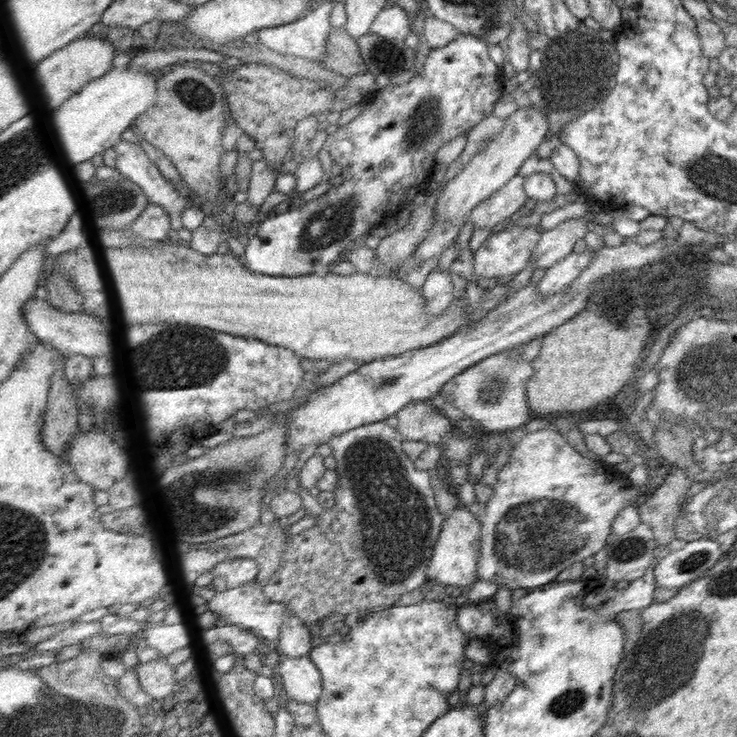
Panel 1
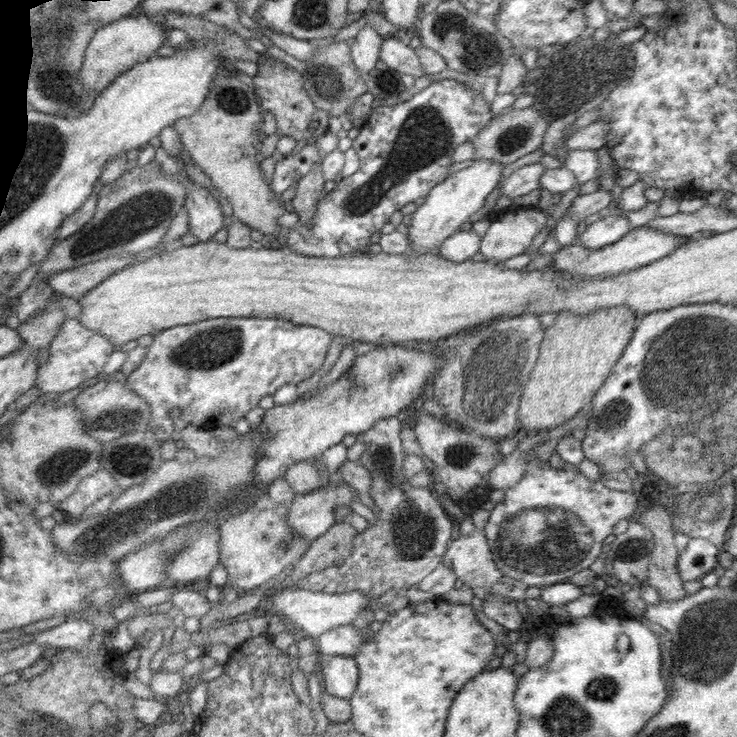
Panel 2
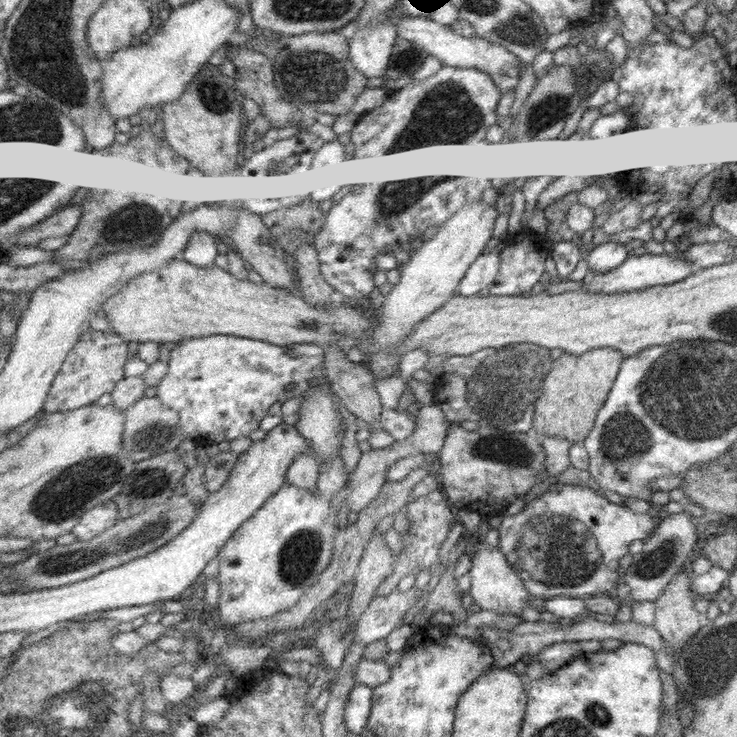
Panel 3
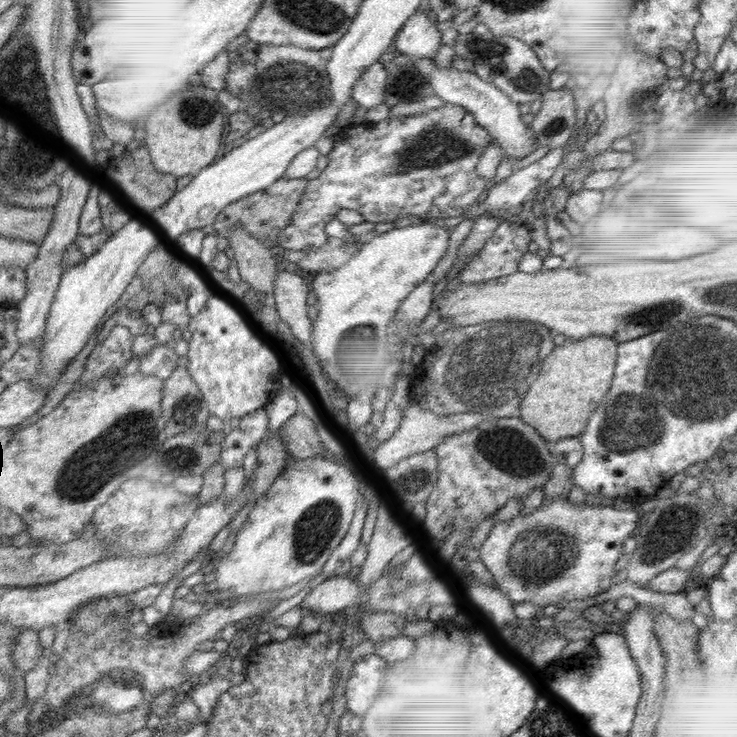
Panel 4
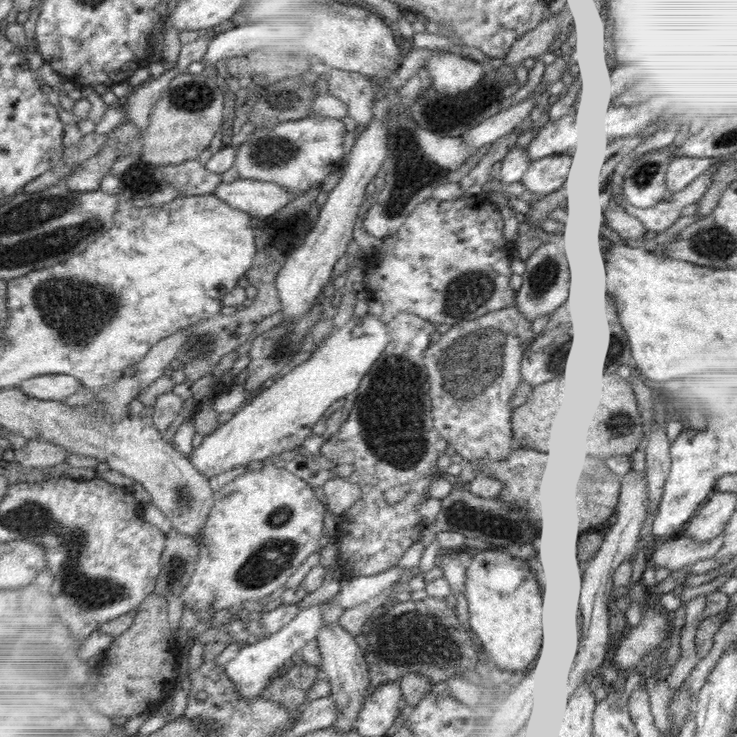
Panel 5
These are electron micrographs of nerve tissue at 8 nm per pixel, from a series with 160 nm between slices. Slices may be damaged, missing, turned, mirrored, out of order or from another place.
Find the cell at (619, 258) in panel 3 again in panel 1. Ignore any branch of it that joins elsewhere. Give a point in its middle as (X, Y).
(562, 274)

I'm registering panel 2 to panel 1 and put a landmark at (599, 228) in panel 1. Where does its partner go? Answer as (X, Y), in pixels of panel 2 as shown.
(611, 208)

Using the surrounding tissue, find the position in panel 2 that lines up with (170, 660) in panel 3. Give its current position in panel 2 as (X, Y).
(181, 647)

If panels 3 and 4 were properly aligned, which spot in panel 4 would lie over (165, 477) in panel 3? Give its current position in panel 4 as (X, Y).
(184, 455)

